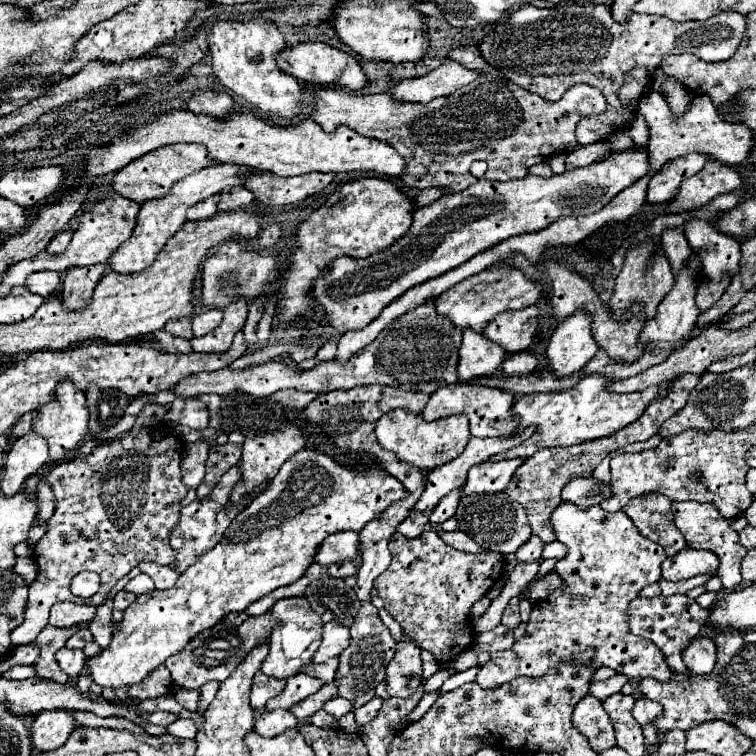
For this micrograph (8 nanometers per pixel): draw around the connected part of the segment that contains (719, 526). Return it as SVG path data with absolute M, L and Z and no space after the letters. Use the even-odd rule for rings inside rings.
M676 501L672 503L672 515L674 515L674 525L678 527L678 531L684 535L688 547L692 549L710 549L718 555L720 559L720 567L718 567L718 575L724 583L726 591L736 589L742 583L742 575L740 575L740 561L746 555L746 549L742 547L738 533L730 527L730 521L726 521L712 503L698 503L698 501Z

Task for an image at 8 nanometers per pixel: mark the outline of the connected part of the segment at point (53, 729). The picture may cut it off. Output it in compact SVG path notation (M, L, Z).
M56 709L56 711L40 711L34 721L32 721L32 743L38 751L54 751L58 747L62 747L68 739L68 735L76 729L82 727L68 711L64 709Z

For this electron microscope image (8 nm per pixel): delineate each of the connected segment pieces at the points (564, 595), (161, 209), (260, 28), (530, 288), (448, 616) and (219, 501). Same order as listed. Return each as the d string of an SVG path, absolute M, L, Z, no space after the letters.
M562 503L552 513L552 527L556 531L558 541L568 547L568 555L556 563L556 573L562 577L562 587L554 589L548 597L534 603L524 637L518 639L512 645L512 649L492 653L492 659L480 667L476 683L482 689L496 689L520 675L538 679L548 675L548 671L562 661L572 665L594 667L594 669L610 667L616 673L624 673L632 679L654 677L660 681L668 681L670 667L664 663L662 651L654 643L648 643L648 639L640 639L632 635L626 623L628 603L634 597L638 597L638 593L646 585L662 579L660 565L666 559L664 549L658 543L644 539L644 535L640 535L636 525L622 511L608 513L598 505L590 507L588 511L580 511L578 507L572 507L572 503Z
M220 163L216 167L204 167L202 171L196 171L188 177L180 179L178 183L172 185L170 193L166 197L146 201L138 213L138 223L134 227L132 237L126 243L122 243L122 247L112 255L112 261L110 261L112 271L122 273L122 275L130 275L130 273L138 273L138 271L146 269L156 259L156 255L164 249L168 239L172 239L180 231L180 227L186 223L186 209L188 207L204 201L210 195L222 193L226 187L240 185L246 179L248 179L248 173L244 173L244 169L240 165Z
M262 17L252 21L216 21L208 29L206 39L212 55L212 71L222 87L244 97L268 115L276 113L284 119L290 119L302 111L300 83L282 73L276 65L276 55L286 47L276 23Z
M492 265L442 293L436 299L436 311L440 317L450 319L456 327L472 327L474 331L482 331L486 323L490 323L496 315L534 305L540 299L540 295L542 283L528 279L520 269L512 265Z
M424 531L416 539L404 539L396 533L390 541L392 563L376 579L374 589L384 601L384 607L400 623L406 635L412 635L422 649L430 651L438 663L450 663L466 651L474 641L470 629L470 609L480 601L502 575L502 559L498 553L462 553L446 545L436 531Z
M234 465L228 473L224 473L224 477L218 481L218 485L212 489L212 493L204 499L192 501L190 505L180 509L180 519L178 525L172 529L170 533L170 545L176 553L176 559L172 563L176 573L184 573L184 569L192 563L196 563L196 559L200 559L202 551L212 549L216 543L220 543L224 531L228 529L230 521L238 515L238 511L242 511L238 505L230 505L230 493L234 489L234 485L242 479L242 471L238 465Z

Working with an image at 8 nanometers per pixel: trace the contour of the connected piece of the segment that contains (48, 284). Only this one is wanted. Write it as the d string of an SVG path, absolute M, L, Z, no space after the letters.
M36 271L32 275L28 275L26 279L26 287L32 293L38 293L42 297L50 297L60 293L60 275L56 275L54 271Z

